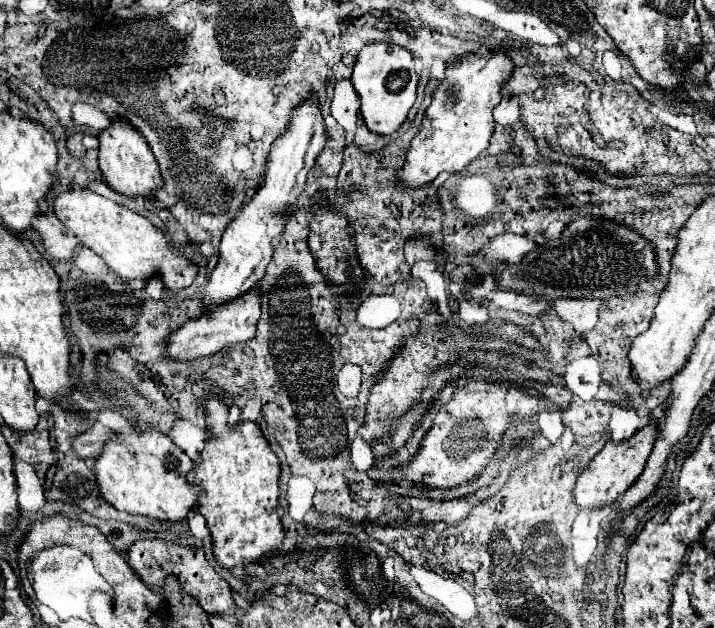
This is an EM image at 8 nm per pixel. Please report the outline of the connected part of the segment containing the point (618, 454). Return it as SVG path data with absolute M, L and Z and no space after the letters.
M651 418L649 424L643 426L639 432L635 432L631 438L627 438L623 442L607 440L603 450L589 462L589 466L577 478L577 484L575 484L575 490L573 490L575 502L581 508L597 508L597 506L613 504L621 494L625 494L625 490L643 472L645 460L649 458L649 452L655 444L655 438L657 438L657 432L653 432L653 418Z

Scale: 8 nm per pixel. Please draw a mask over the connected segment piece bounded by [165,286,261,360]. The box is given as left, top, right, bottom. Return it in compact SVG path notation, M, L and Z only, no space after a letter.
M255 286L253 290L249 290L245 296L239 296L237 300L223 304L221 308L215 308L209 314L203 314L197 320L189 320L187 324L183 324L173 336L171 342L165 350L165 356L175 358L175 360L193 360L197 356L209 356L215 354L219 350L223 350L229 344L237 344L237 342L247 342L255 336L255 324L261 316L261 306L259 306L259 286Z

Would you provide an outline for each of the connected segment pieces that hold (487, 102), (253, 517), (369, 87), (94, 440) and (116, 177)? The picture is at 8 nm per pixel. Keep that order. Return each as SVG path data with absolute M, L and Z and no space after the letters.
M505 52L489 56L465 54L455 64L447 66L445 78L435 88L423 122L405 156L405 164L397 170L395 188L399 192L419 190L431 184L441 172L463 172L483 150L489 148L493 134L493 108L501 102L501 88L513 76L515 64Z
M209 396L205 400L205 420L207 420L207 434L205 448L199 452L199 460L195 462L193 470L189 472L187 480L189 484L197 484L205 492L201 492L199 500L199 512L205 516L207 526L211 530L213 538L213 550L215 558L223 568L229 568L235 576L247 578L247 572L243 570L243 560L257 562L267 554L275 554L281 548L283 542L283 526L281 526L281 510L277 510L277 498L279 498L279 460L275 452L271 450L269 442L265 440L259 422L253 420L239 420L237 424L227 422L229 416L229 404L225 404L217 396Z
M369 42L359 52L355 70L353 70L353 86L361 96L361 114L363 122L371 132L377 134L393 134L403 120L407 118L409 108L415 102L417 90L417 72L413 66L413 56L409 50L389 42Z
M95 422L89 430L85 430L83 434L73 436L71 444L73 444L73 452L79 458L95 458L101 450L103 444L113 436L113 430L109 430L107 426L103 426L101 422Z
M113 116L109 128L101 130L97 134L97 140L99 140L99 170L113 190L133 198L139 194L149 194L155 188L161 188L161 174L157 160L151 154L151 148L147 146L141 132L137 132L131 122L127 122L121 116Z

